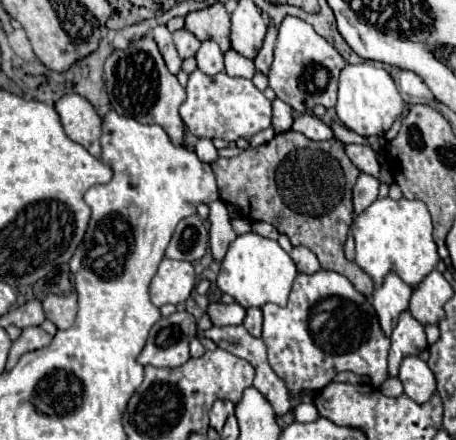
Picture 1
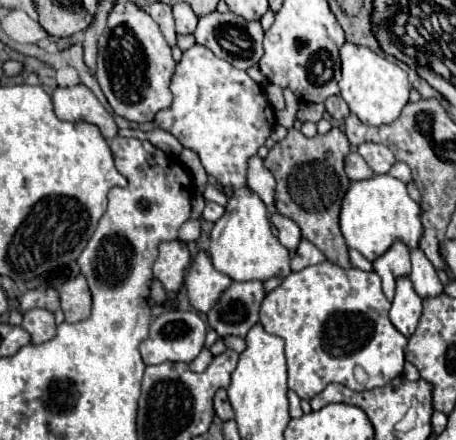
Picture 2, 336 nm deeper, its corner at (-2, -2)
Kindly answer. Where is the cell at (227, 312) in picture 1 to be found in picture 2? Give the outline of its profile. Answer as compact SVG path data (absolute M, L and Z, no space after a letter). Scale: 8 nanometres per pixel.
M199 251L185 271L187 297L191 305L201 313L207 313L229 285L231 279L213 267L205 251Z

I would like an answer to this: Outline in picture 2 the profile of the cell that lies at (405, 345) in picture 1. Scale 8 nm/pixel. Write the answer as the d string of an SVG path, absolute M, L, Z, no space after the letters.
M399 277L393 305L389 309L389 319L405 337L409 337L417 329L419 317L421 317L421 297L415 293L409 277Z

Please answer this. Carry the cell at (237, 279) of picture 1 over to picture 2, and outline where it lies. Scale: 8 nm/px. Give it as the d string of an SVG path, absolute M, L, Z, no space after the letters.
M195 43L183 51L181 61L175 65L169 89L173 103L155 115L155 127L171 133L185 149L195 151L205 171L219 181L229 199L223 217L211 231L209 253L213 267L233 281L287 277L291 273L289 251L271 233L265 203L247 187L247 159L257 155L257 149L275 127L273 109L263 87L245 71L231 67L231 63L219 59L211 49Z

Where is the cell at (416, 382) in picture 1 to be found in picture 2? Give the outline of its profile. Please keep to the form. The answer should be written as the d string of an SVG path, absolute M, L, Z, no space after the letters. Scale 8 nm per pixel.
M323 261L285 277L277 289L267 293L261 305L261 325L267 333L285 339L289 389L309 401L329 383L363 391L383 387L401 375L407 337L389 321L389 307L375 271L343 269Z

